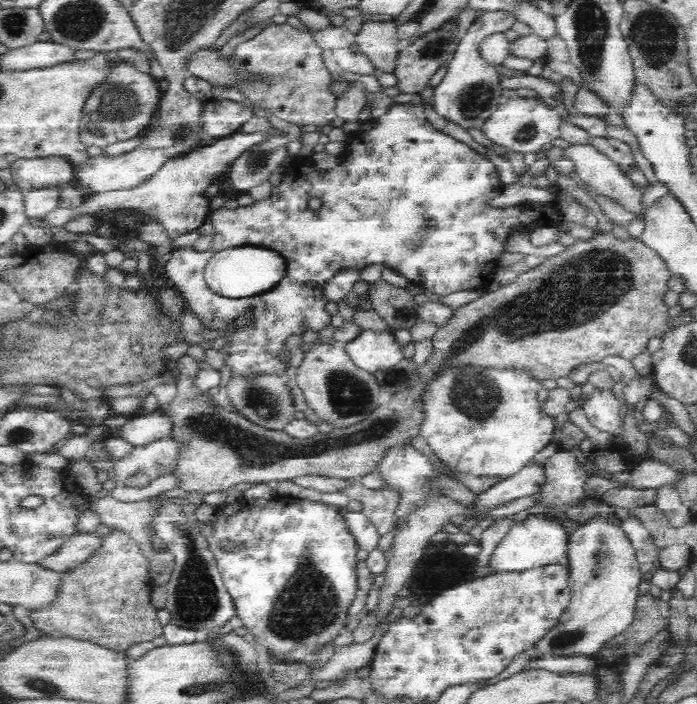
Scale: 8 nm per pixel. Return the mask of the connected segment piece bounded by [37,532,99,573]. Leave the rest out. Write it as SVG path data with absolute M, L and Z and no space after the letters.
M75 532L55 551L43 556L37 564L46 570L61 573L72 565L82 562L98 546L98 543L98 538L91 533Z

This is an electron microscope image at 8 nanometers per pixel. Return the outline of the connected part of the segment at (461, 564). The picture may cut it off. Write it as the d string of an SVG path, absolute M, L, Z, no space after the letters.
M441 540L441 545L428 545L425 554L417 561L417 570L412 573L407 584L412 591L410 598L416 604L426 605L444 590L450 590L450 588L456 588L474 580L482 580L488 576L495 576L490 572L488 564L486 568L476 566L476 557L463 555L458 546L460 545L454 543L453 540Z

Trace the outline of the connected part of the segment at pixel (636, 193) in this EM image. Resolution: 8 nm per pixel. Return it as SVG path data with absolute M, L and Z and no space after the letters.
M571 144L562 148L562 160L568 160L582 180L594 186L598 194L613 198L636 216L642 214L641 190L624 178L613 162L588 144Z

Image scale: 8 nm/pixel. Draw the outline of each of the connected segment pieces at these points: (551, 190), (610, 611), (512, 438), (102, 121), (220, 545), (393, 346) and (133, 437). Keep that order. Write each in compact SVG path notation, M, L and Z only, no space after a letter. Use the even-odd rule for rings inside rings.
M512 184L505 186L500 195L490 200L490 206L504 209L510 206L522 206L528 203L548 203L556 201L558 189L554 186L537 188L531 184Z
M592 518L572 533L566 554L574 586L568 610L560 622L546 631L531 646L538 655L552 653L554 656L594 654L606 639L620 634L633 619L638 585L642 572L634 551L622 528L614 526L607 518Z
M446 363L425 380L418 434L448 469L508 478L550 443L553 417L536 400L541 381L524 367Z
M118 61L110 65L103 79L91 88L83 104L78 132L87 146L106 148L148 130L154 123L163 96L159 80L140 72L132 62Z
M277 495L264 507L257 505L254 508L250 508L246 503L242 503L234 505L226 504L225 507L216 508L216 518L214 518L213 527L215 534L212 538L208 539L208 543L210 543L210 549L212 549L216 557L217 569L221 574L223 585L234 603L235 620L246 626L247 633L252 634L254 640L266 648L269 658L275 659L275 662L281 662L286 664L286 666L290 664L312 663L316 655L320 653L320 650L326 644L330 644L336 636L340 636L340 630L346 626L352 600L354 600L356 592L358 592L358 577L356 577L358 576L356 573L357 545L354 538L346 530L342 513L339 513L338 508L322 502L310 501L308 499L293 500ZM226 542L232 548L226 548L224 546Z
M361 330L350 342L343 344L350 360L373 375L390 369L403 359L403 345L390 333Z
M154 412L148 415L137 414L129 417L120 428L114 428L109 435L119 438L133 448L146 446L156 440L162 440L169 436L171 423L167 421L164 414Z

